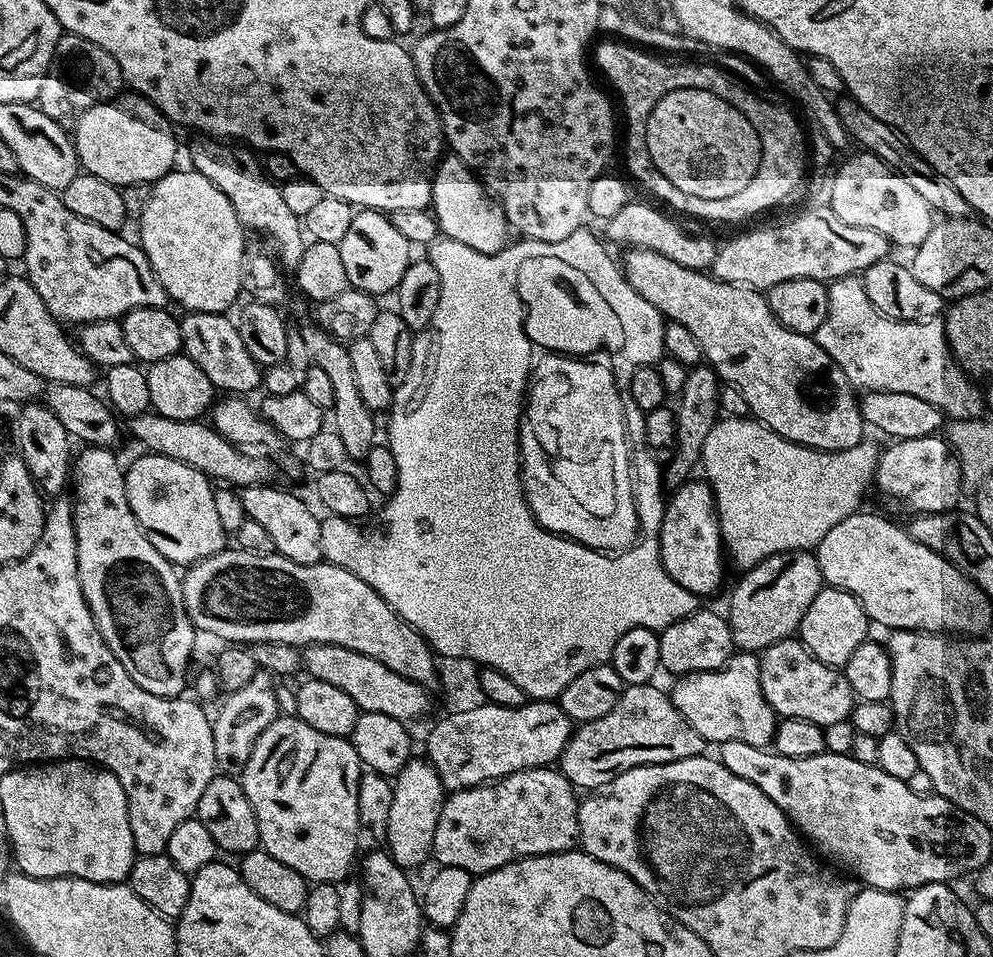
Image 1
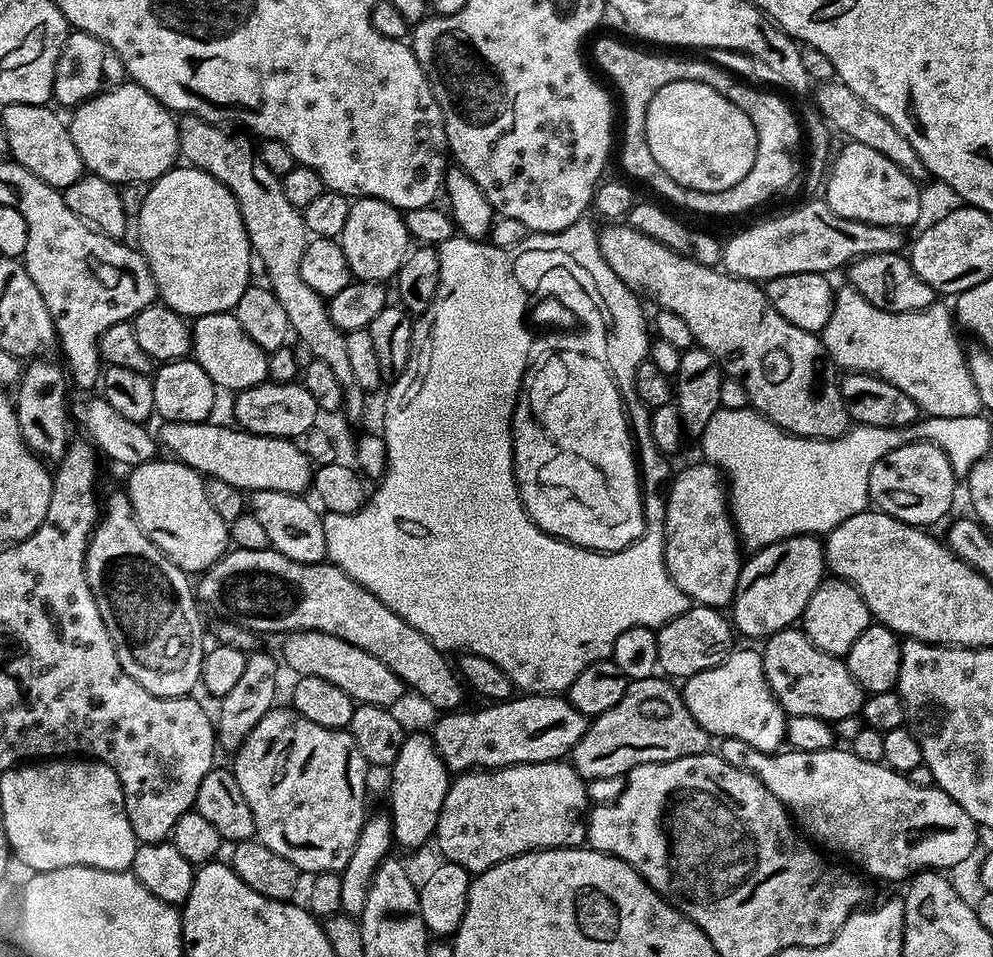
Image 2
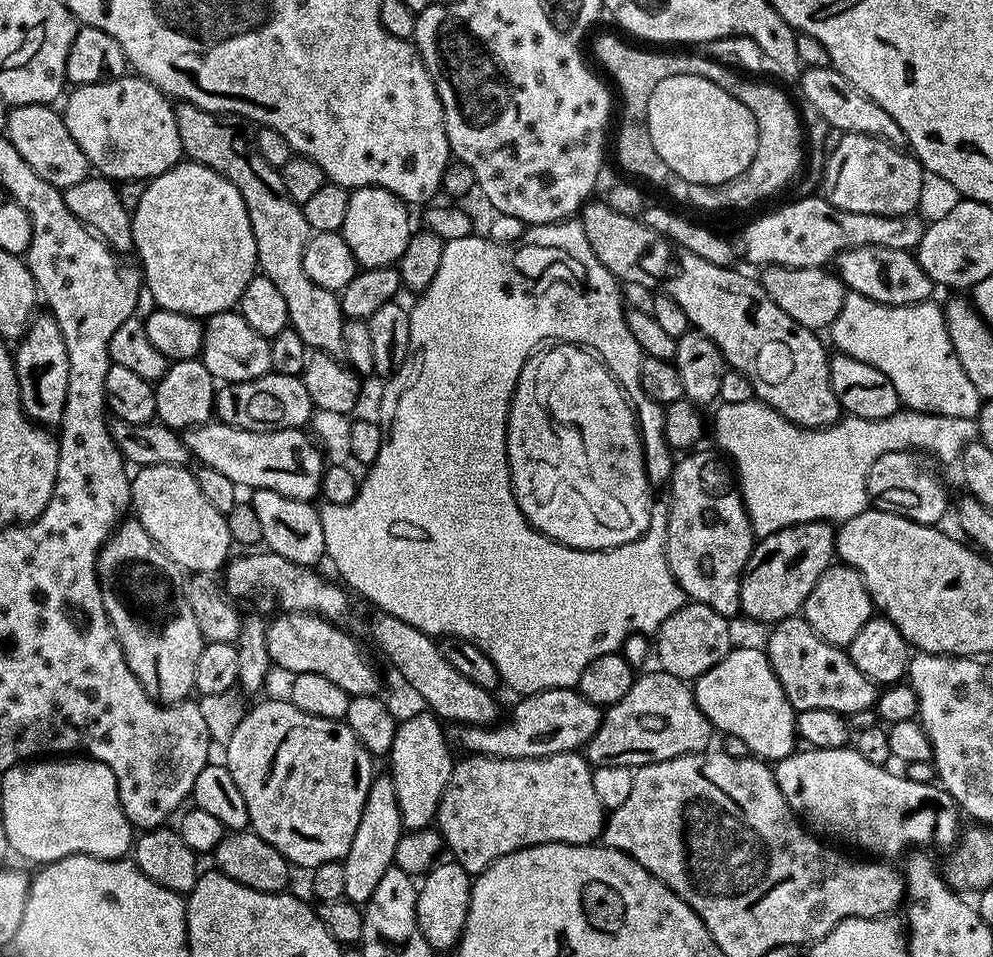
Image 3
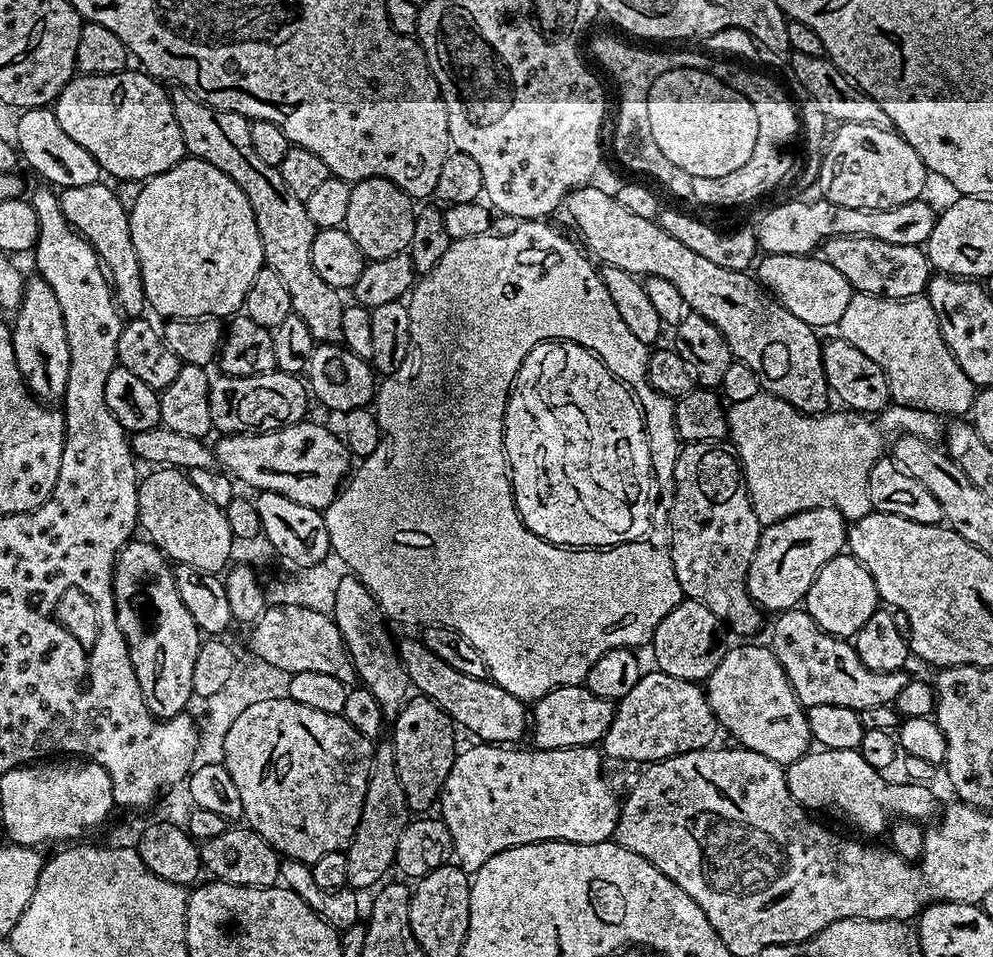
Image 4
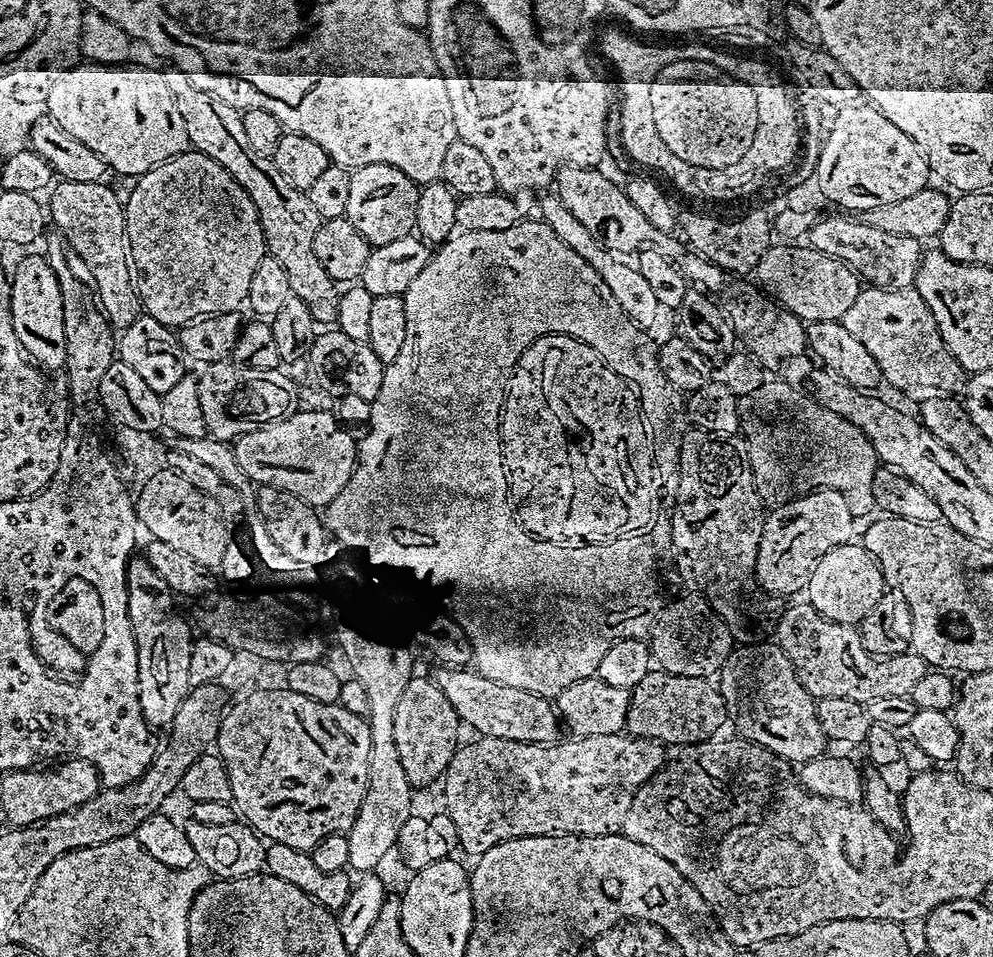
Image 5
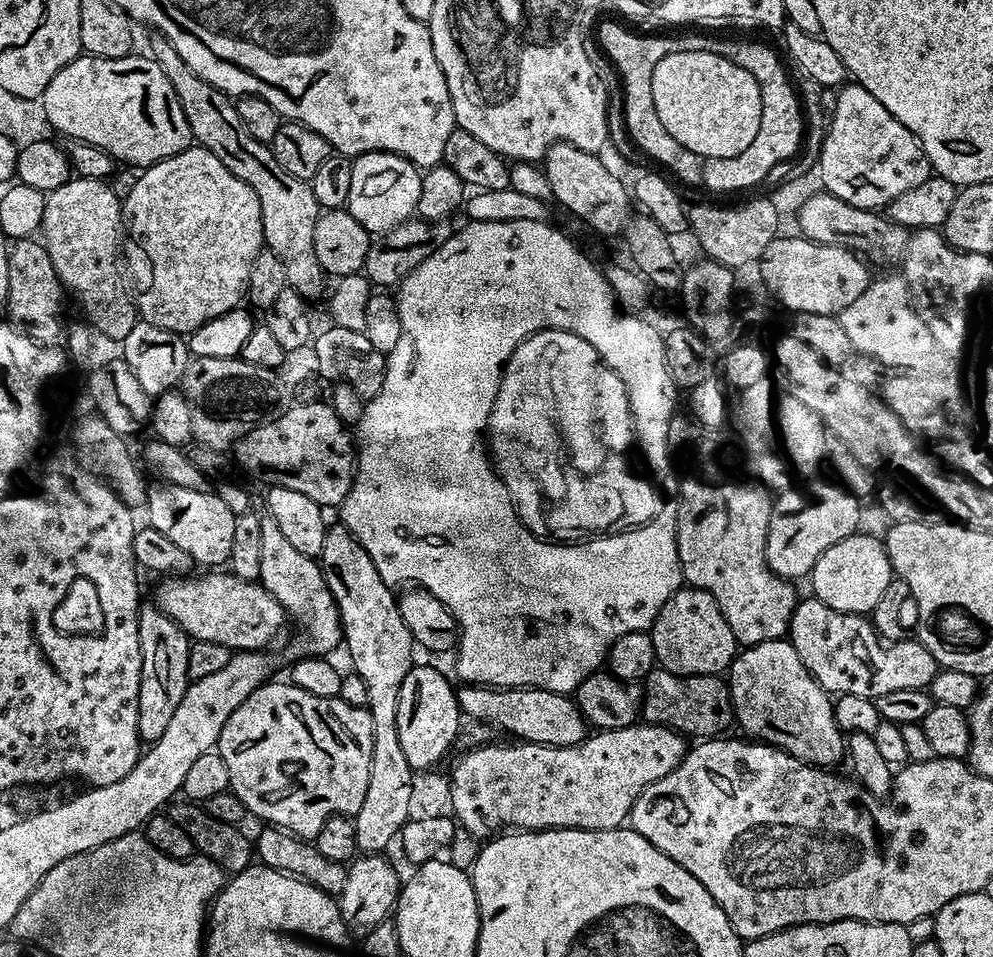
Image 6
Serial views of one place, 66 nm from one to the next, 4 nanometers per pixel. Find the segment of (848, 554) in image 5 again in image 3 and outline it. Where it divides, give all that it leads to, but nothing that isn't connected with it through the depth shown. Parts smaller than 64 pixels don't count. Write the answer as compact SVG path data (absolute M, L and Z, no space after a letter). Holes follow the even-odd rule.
M833 562L818 578L814 590L806 598L802 615L805 622L826 642L847 646L854 634L866 626L866 622L874 615L874 605L866 590L866 582L850 565L843 562Z

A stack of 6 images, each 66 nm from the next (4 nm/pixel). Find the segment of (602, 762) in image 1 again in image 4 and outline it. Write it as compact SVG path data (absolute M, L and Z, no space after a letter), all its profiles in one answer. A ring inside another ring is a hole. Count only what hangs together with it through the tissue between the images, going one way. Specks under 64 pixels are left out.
M659 670L645 671L638 686L616 704L614 722L606 730L602 752L612 760L669 760L683 752L709 747L718 733L708 693L697 681L674 678Z

